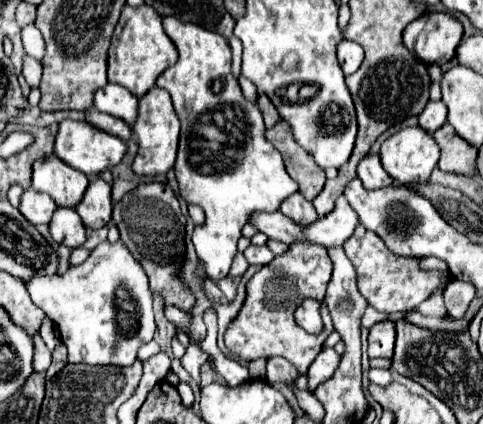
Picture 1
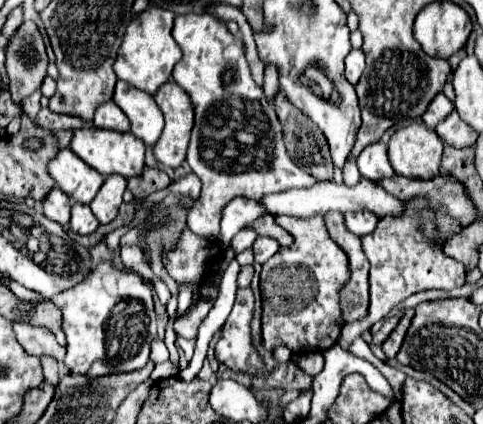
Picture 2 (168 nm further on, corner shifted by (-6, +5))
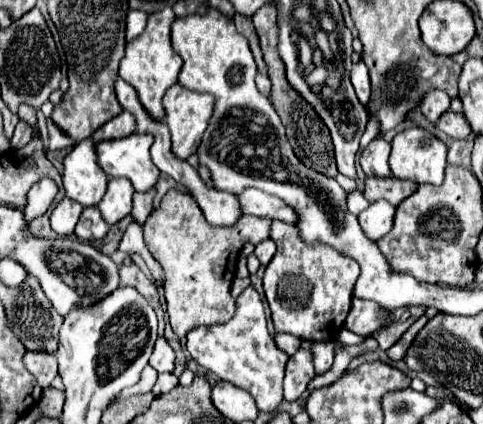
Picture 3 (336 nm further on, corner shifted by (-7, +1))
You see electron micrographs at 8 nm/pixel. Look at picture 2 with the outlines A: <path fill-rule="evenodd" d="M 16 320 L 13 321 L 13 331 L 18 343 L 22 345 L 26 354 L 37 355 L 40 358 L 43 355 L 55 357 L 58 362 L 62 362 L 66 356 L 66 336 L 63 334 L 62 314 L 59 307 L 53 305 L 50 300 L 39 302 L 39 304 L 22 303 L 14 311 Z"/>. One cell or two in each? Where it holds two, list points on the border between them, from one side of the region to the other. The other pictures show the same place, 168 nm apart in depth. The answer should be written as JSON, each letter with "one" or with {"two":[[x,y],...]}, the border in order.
{"A":{"two":[[16,320],[22,319],[34,325],[45,326],[64,346]]}}

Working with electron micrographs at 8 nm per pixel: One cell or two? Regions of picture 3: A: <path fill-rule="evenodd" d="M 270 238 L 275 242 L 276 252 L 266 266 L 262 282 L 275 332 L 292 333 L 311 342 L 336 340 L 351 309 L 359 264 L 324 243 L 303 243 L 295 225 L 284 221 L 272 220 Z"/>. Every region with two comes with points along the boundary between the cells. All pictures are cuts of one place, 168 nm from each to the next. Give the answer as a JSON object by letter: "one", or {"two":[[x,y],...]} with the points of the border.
{"A":"one"}

